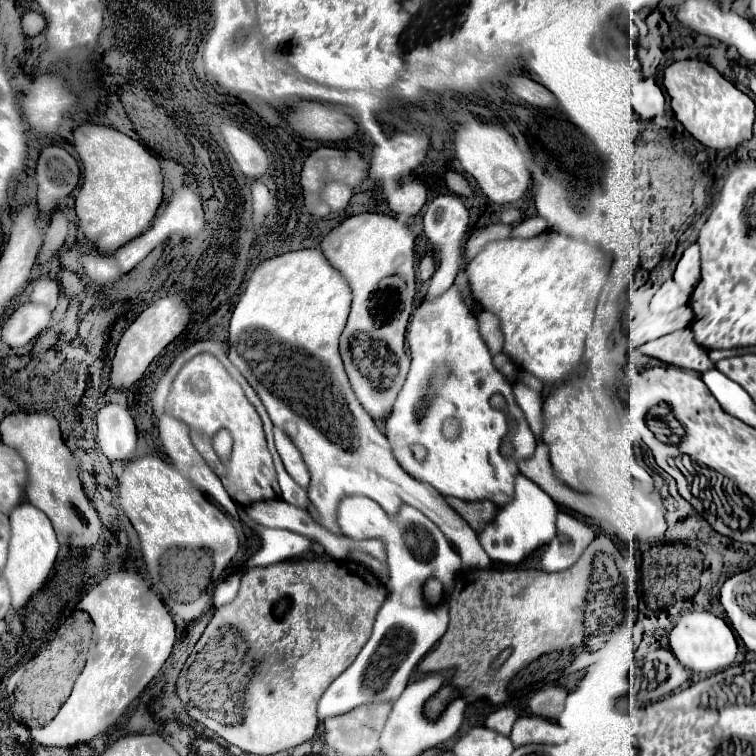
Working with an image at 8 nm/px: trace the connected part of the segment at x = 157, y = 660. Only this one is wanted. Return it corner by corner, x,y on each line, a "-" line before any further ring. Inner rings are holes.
126,569
110,573
104,581
88,591
76,609
86,611
96,627
96,649
78,675
68,701
58,715
44,727
30,729
34,741
44,747
72,747
92,741
118,721
124,709
156,677
170,657
176,627
170,611
160,597
148,587
140,573

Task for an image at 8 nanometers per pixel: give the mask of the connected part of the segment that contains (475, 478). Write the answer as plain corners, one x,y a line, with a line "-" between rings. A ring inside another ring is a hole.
452,285
444,295
436,299
424,299
414,309
406,327
406,341
410,345
412,365
406,383
400,389
400,395
396,397
394,409
386,419
386,437
394,449
394,457
400,461
404,471
434,485
446,497
458,497
464,501
490,499
500,507
506,505
510,501
508,497
514,495
518,461
528,459
534,453
536,437
532,437
532,431
520,407
516,411
516,405
510,405
516,403
512,385
492,365
492,355
478,333
478,321
470,307
462,303
462,295
456,285
-
418,313
434,313
434,317
-
496,393
500,393
506,401
506,409
498,411
512,409
512,421
518,423
518,427
512,427
512,433
504,439
514,449
508,457
500,453
504,441
500,441
492,449
486,449
484,453
484,445
488,445
488,439
484,441
480,411
490,405
490,397
-
448,417
456,417
460,423
460,435
456,439
446,439
442,435
442,423

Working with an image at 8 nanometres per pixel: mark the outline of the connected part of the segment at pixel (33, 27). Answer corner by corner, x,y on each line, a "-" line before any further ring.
26,11
22,17
22,31
26,37
36,37
44,31
46,23
44,23
44,15
40,15
38,11

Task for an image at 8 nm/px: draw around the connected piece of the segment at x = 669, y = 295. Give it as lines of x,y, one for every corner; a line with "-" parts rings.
674,279
664,281
664,285
658,289
658,293
650,301
652,313
670,313
672,309
686,303
686,295
680,291
680,287
674,283

